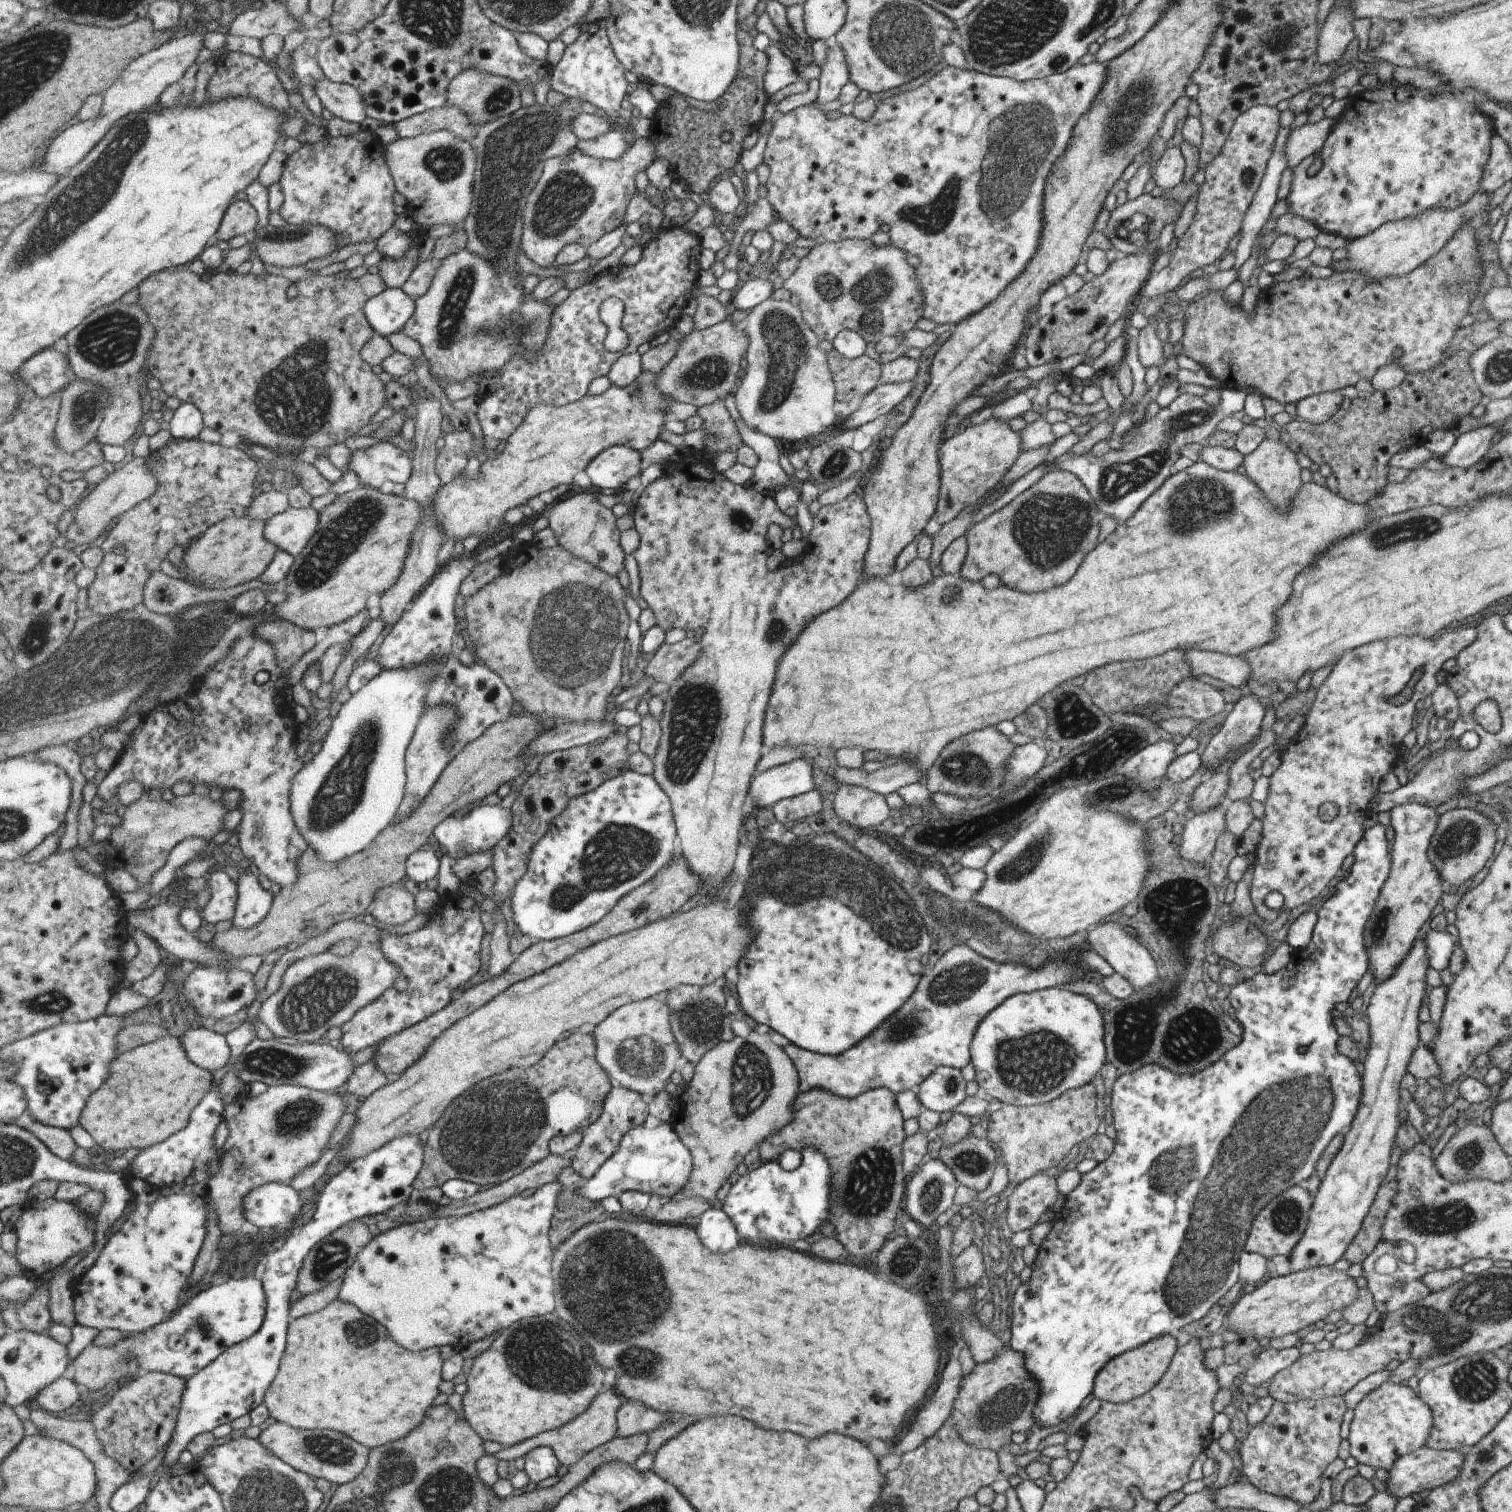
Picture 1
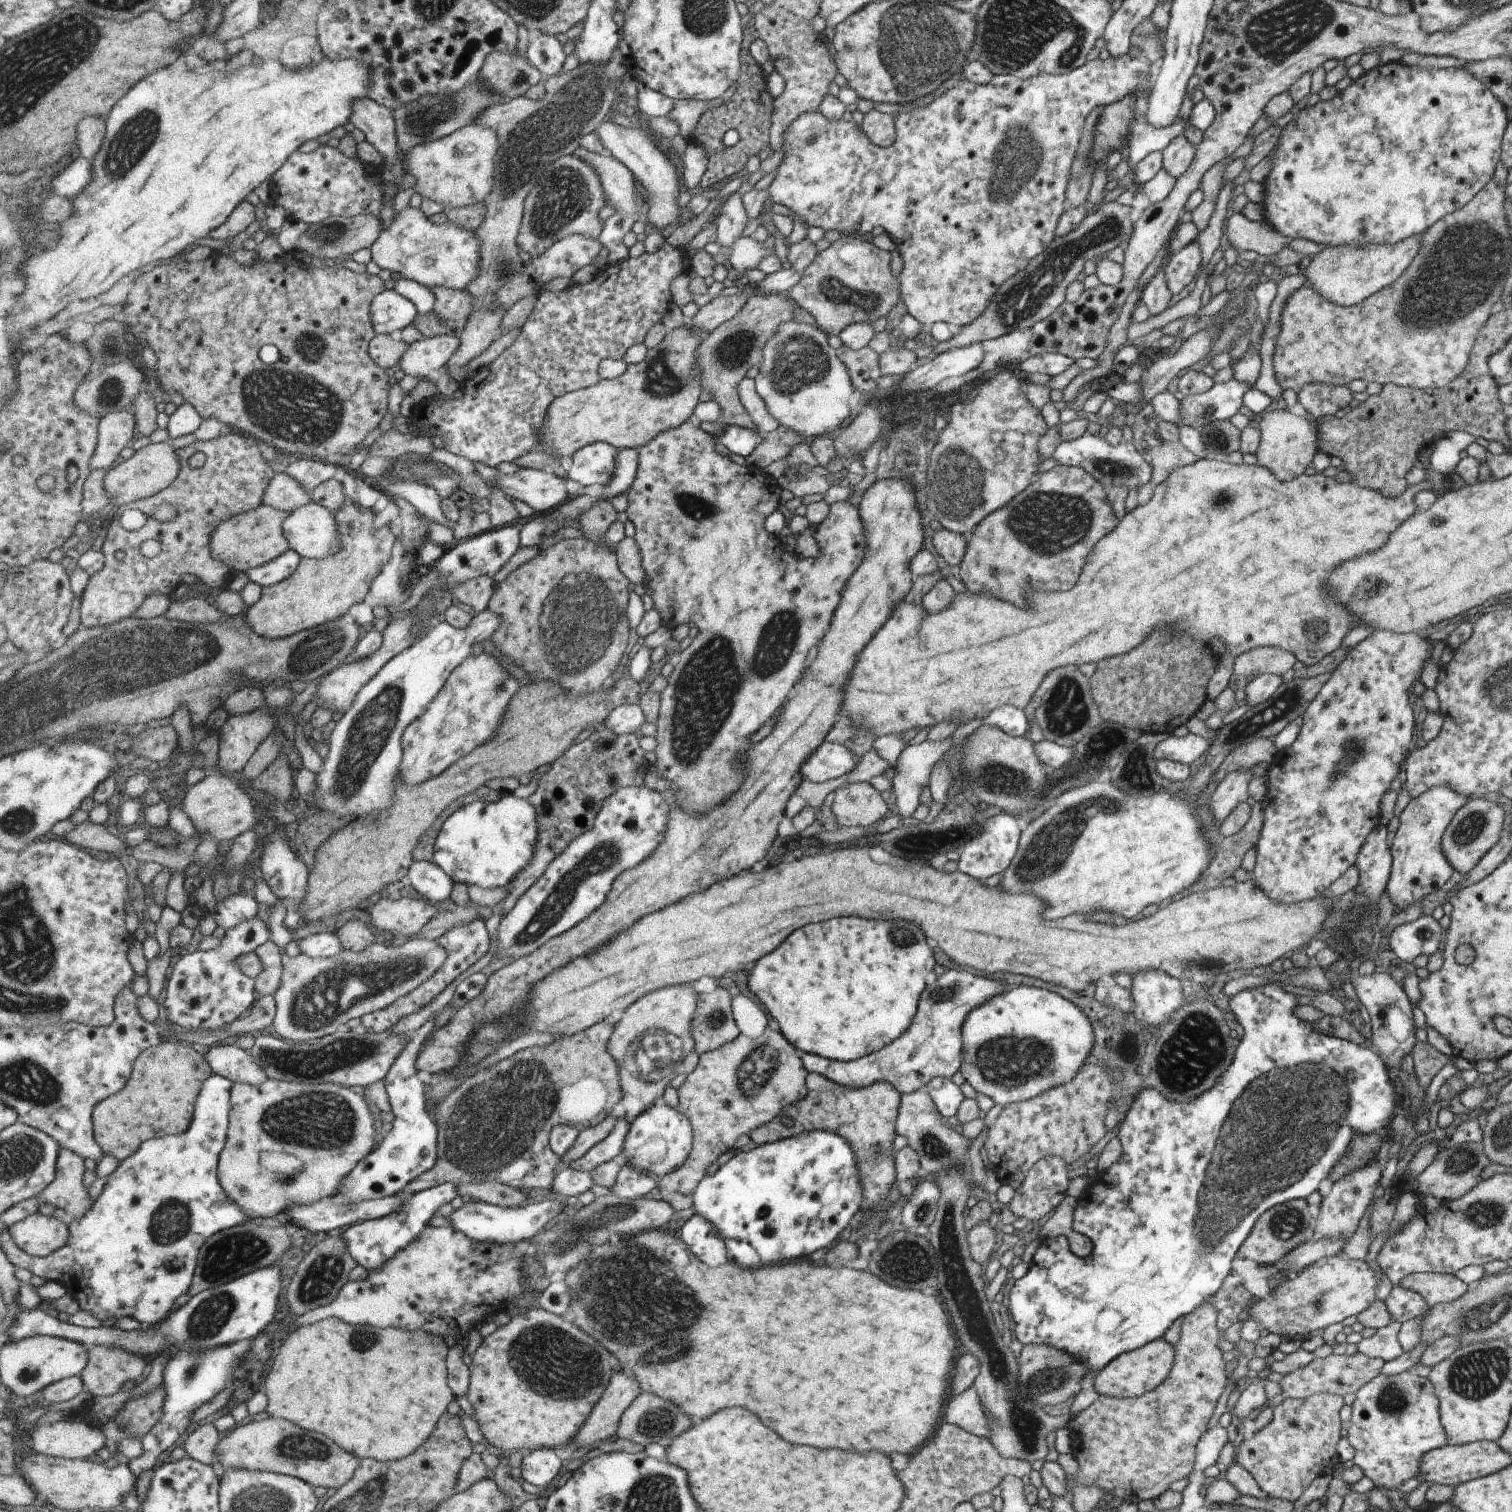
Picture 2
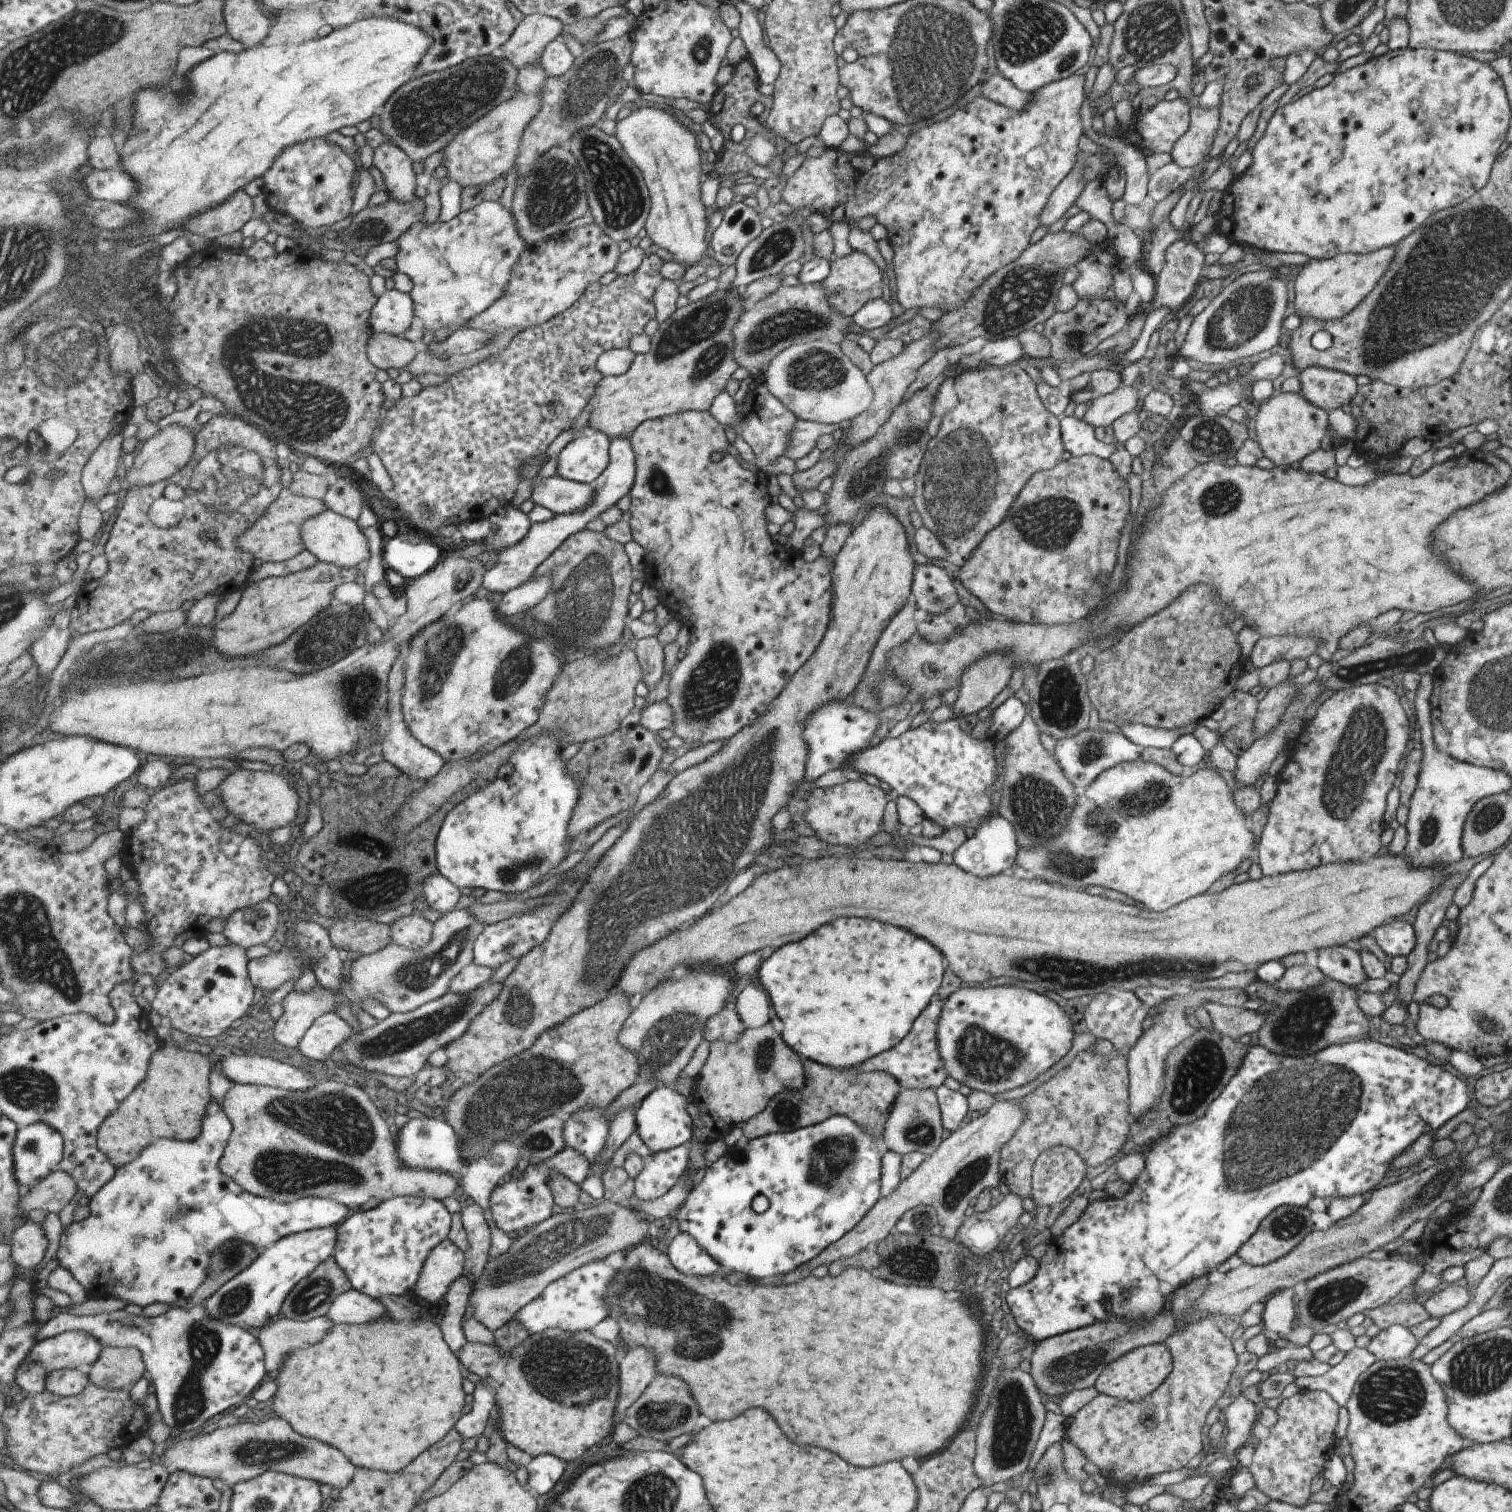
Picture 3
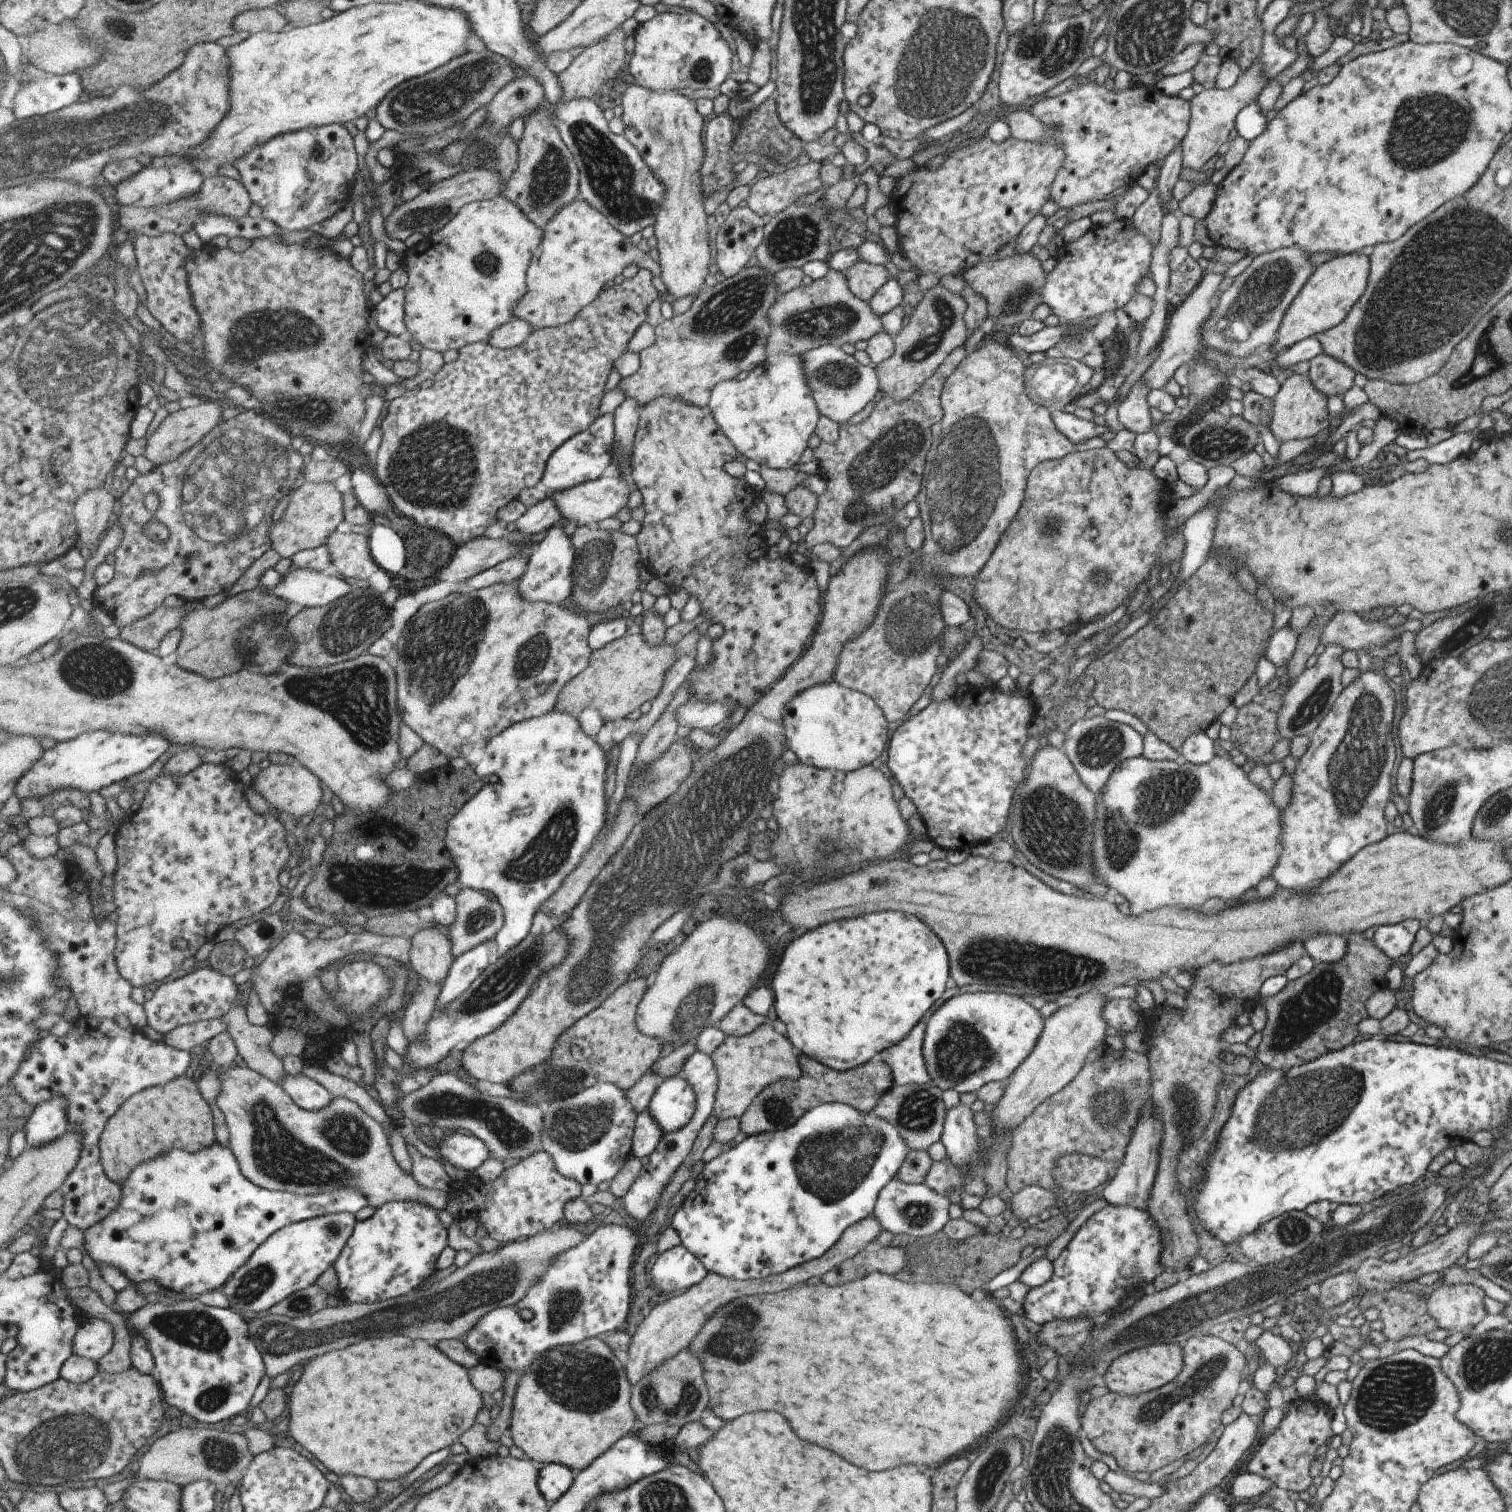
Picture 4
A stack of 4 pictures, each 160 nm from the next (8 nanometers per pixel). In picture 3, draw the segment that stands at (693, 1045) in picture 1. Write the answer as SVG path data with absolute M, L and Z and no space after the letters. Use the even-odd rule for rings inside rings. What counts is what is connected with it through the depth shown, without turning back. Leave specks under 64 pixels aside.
M729 997L728 1002L725 1003L725 1008L720 1008L706 1024L705 1034L709 1042L732 1043L743 1034L741 1021L735 1006L733 1006L733 999L733 997Z

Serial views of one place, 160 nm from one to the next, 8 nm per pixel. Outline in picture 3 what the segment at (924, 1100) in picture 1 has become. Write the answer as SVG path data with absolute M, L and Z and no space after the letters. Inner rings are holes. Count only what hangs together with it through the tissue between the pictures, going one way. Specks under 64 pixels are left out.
M941 1085L933 1090L936 1094L936 1099L940 1108L940 1119L942 1125L947 1130L953 1132L962 1124L963 1116L967 1114L968 1106L966 1097L958 1091L950 1090Z

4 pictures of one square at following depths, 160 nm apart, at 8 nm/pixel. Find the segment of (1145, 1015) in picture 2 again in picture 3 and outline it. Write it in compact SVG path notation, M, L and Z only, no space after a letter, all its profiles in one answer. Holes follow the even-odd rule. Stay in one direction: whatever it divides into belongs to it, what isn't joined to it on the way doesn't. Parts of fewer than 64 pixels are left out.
M1185 989L1179 991L1177 995L1171 995L1168 999L1161 1000L1155 1005L1151 1026L1146 1030L1141 1030L1135 1039L1133 1046L1126 1054L1128 1068L1128 1112L1133 1116L1133 1121L1138 1119L1147 1109L1154 1107L1162 1091L1163 1061L1167 1053L1181 1042L1185 1037L1195 1032L1197 1027L1192 1025L1185 1015L1185 1010L1189 1007L1199 1007L1202 1003L1215 1003L1216 1005L1241 1006L1248 999L1245 989Z

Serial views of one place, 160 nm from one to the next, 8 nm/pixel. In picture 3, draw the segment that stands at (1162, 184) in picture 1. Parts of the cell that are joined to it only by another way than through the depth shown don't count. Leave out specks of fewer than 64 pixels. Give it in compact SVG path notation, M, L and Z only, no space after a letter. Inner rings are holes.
M1196 104L1190 112L1187 130L1173 143L1169 156L1176 166L1201 164L1210 151L1218 127L1218 106L1202 109Z

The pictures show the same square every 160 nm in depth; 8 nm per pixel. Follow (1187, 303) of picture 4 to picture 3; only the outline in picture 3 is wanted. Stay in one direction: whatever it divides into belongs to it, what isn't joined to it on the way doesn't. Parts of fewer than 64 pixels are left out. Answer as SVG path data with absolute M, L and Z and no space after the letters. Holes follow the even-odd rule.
M1132 386L1117 387L1113 392L1091 401L1082 421L1090 427L1101 428L1109 426L1116 418L1133 411L1137 404L1137 392Z

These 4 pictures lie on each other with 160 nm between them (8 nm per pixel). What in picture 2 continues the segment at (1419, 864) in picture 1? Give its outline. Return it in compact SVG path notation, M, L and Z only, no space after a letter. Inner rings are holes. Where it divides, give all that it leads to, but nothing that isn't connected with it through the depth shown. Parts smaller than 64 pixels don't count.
M1433 786L1416 798L1411 798L1398 815L1399 828L1389 847L1391 869L1386 883L1387 898L1393 907L1401 908L1410 902L1420 901L1436 888L1441 888L1453 874L1453 868L1441 850L1441 836L1449 826L1453 814L1463 804L1467 804L1468 800L1469 796L1453 792L1453 788Z

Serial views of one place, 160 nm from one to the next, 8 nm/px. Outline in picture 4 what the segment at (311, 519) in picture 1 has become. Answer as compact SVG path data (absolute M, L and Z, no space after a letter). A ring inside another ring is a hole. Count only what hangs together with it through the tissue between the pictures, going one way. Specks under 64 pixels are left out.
M340 527L328 536L325 546L330 550L332 564L344 577L369 580L380 568L373 558L368 533Z

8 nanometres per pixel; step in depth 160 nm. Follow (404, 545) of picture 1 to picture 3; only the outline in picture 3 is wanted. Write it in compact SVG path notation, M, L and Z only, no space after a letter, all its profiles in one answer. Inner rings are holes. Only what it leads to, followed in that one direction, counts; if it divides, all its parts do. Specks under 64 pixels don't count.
M319 561L311 568L286 577L268 578L253 582L242 594L237 610L220 623L211 624L216 630L216 647L230 657L249 656L280 645L296 630L304 627L317 614L336 600L336 591L345 583L355 583L363 567L343 568Z

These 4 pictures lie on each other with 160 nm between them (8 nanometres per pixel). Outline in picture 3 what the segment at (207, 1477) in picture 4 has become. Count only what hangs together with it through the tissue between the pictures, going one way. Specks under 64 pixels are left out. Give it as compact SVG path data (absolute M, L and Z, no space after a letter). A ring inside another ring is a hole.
M276 1415L265 1420L247 1417L236 1425L215 1429L207 1434L198 1433L200 1432L169 1440L170 1448L165 1449L159 1462L171 1473L189 1471L210 1479L219 1478L225 1486L230 1487L255 1478L265 1471L275 1471L341 1489L349 1486L358 1469L337 1448L298 1433L288 1420Z

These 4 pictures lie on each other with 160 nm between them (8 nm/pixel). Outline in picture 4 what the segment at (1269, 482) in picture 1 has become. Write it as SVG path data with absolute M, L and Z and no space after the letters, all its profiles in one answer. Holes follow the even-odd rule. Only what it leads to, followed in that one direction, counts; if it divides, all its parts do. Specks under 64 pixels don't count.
M1293 374L1286 378L1272 398L1272 412L1268 422L1271 436L1281 444L1287 441L1308 439L1326 429L1328 427L1326 398L1312 387L1307 376Z

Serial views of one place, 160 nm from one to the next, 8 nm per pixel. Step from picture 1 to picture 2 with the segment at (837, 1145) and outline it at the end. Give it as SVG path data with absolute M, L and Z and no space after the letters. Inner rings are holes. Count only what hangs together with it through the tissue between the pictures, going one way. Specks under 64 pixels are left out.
M808 1073L805 1078L805 1096L793 1104L787 1104L783 1108L779 1108L777 1116L769 1123L761 1124L761 1127L753 1128L752 1132L747 1135L750 1142L760 1146L766 1143L776 1142L785 1138L790 1138L804 1131L827 1130L827 1132L837 1132L839 1136L843 1136L849 1142L849 1146L853 1150L853 1156L857 1158L857 1172L859 1172L859 1182L861 1186L861 1194L863 1194L863 1207L865 1210L875 1208L883 1200L887 1198L893 1182L895 1182L894 1170L894 1152L893 1140L894 1126L899 1108L899 1102L902 1094L899 1094L889 1082L877 1080L869 1086L861 1086L861 1088L841 1087L841 1084L834 1084L823 1076L814 1073Z

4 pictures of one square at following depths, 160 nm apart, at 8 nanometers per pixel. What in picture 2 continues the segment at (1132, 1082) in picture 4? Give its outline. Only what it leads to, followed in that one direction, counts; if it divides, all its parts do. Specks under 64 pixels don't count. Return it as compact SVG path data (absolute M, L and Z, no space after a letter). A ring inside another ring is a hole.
M1081 1064L1077 1075L1065 1084L1039 1092L1037 1096L1017 1103L1005 1104L996 1120L989 1126L984 1143L985 1158L997 1181L1017 1189L1025 1174L1037 1160L1059 1156L1067 1165L1087 1154L1104 1136L1104 1116L1107 1103L1114 1096L1115 1078L1112 1069Z

